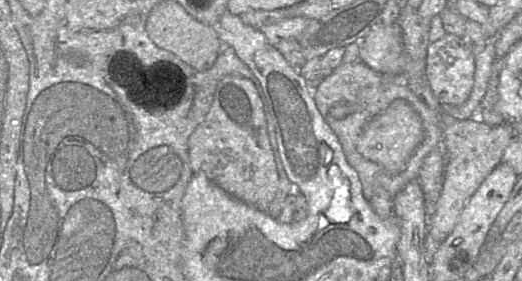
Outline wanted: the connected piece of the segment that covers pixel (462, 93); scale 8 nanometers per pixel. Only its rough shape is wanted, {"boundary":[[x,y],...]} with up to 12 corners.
{"boundary":[[446,33],[427,49],[427,81],[442,105],[474,84],[475,55]]}

